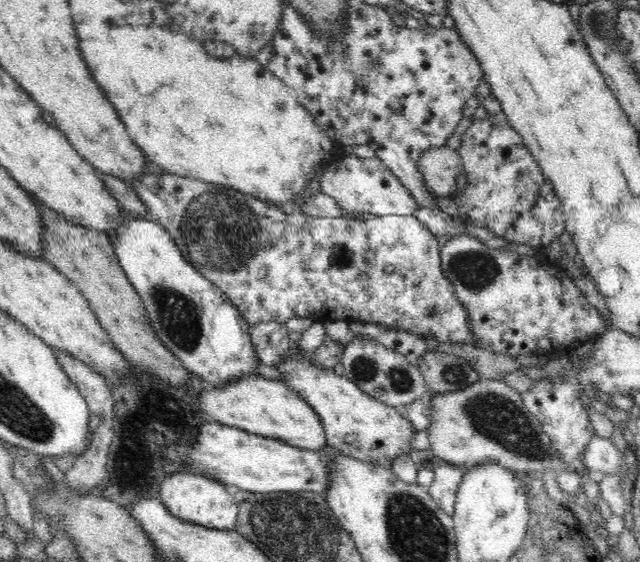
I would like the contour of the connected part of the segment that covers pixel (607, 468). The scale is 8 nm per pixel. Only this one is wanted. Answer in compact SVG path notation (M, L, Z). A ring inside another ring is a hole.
M598 435L591 438L593 439L588 441L581 457L586 472L598 470L604 473L603 477L620 474L620 466L623 466L624 462L618 446L615 446L611 439Z

